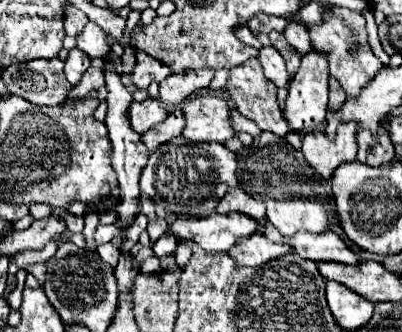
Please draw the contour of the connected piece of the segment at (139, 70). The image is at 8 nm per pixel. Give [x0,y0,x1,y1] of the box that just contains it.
[130,52,172,90]

